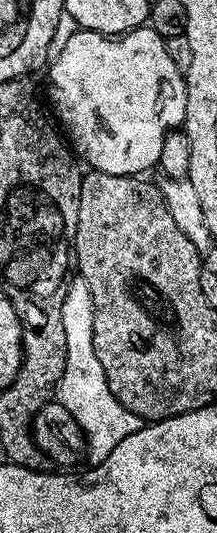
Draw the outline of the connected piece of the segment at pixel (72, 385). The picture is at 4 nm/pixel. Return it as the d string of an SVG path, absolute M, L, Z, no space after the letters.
M74 278L66 286L61 320L63 333L67 333L67 365L63 369L56 398L81 426L85 434L88 462L96 465L109 456L111 449L115 449L115 445L119 445L123 437L131 437L131 433L138 431L143 426L143 421L135 413L128 411L107 385L103 365L99 365L93 344L93 302L91 289L85 279Z

